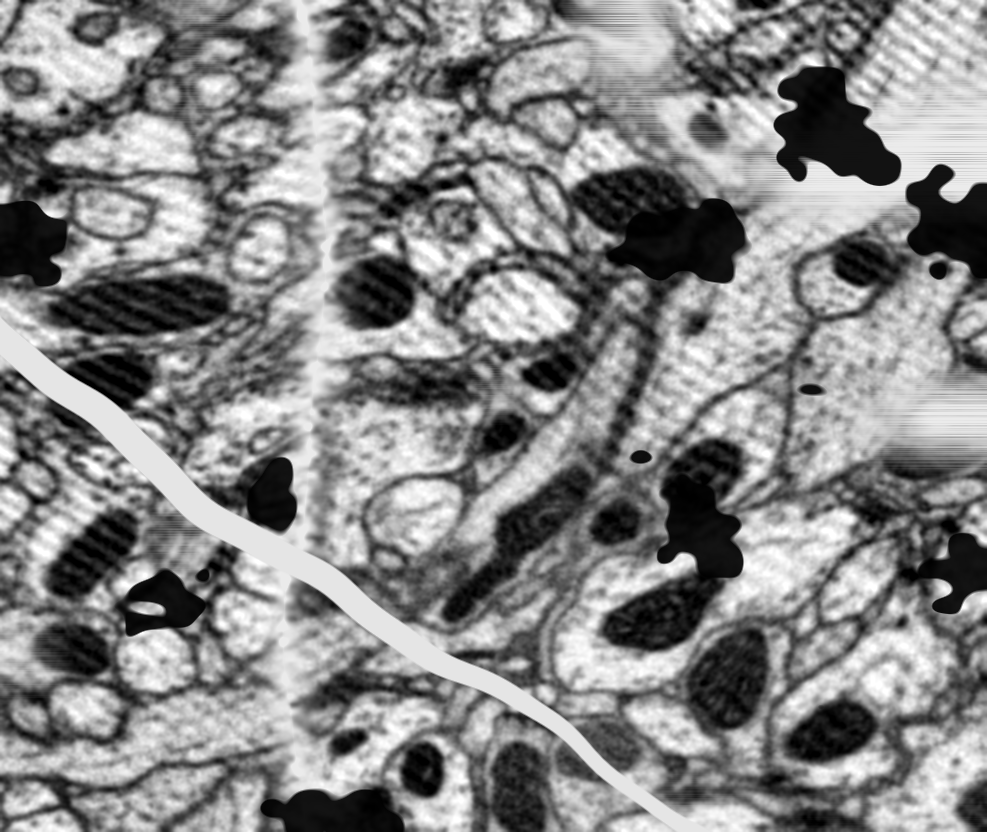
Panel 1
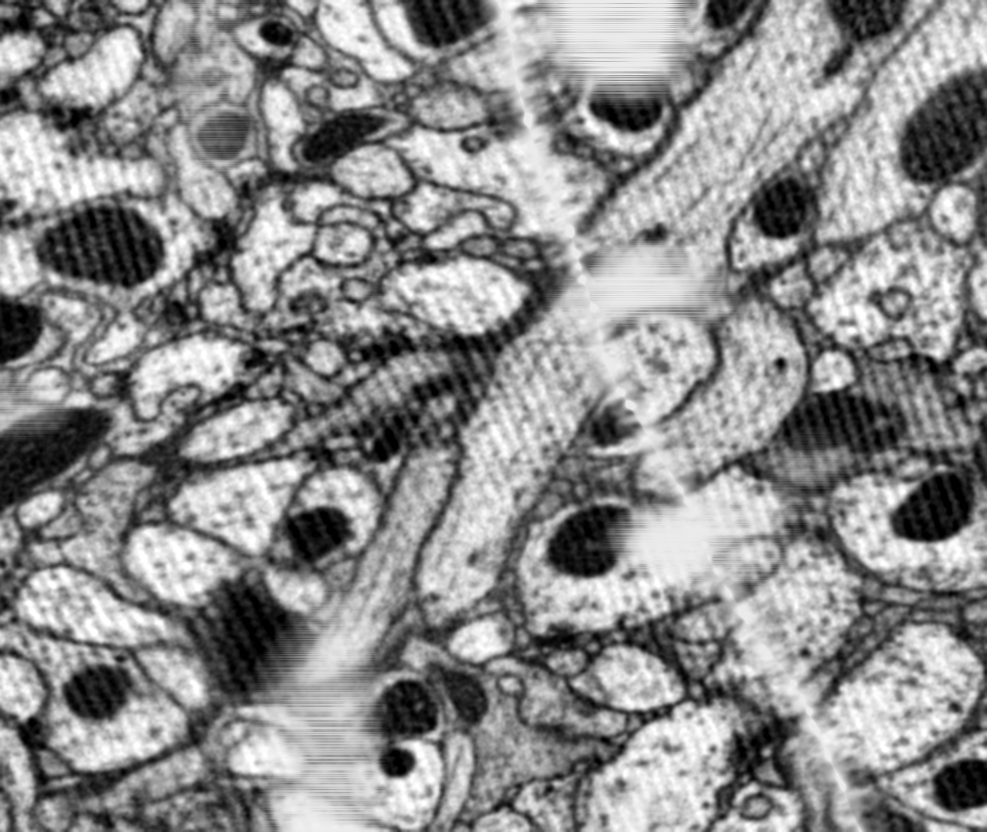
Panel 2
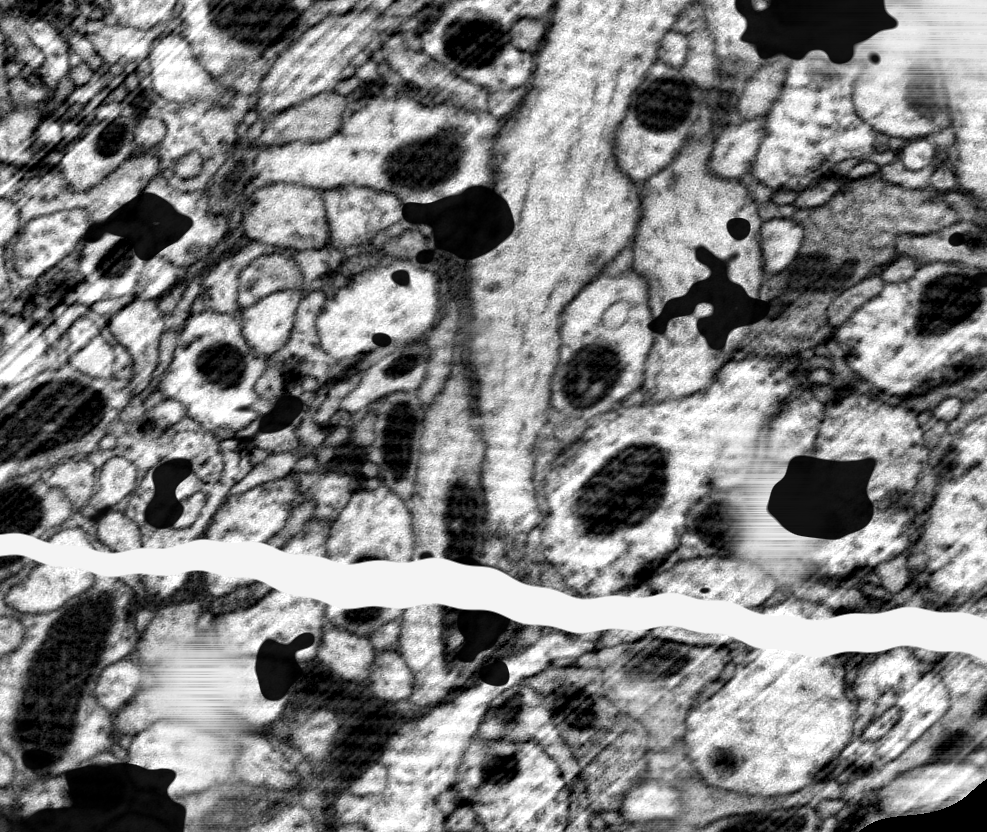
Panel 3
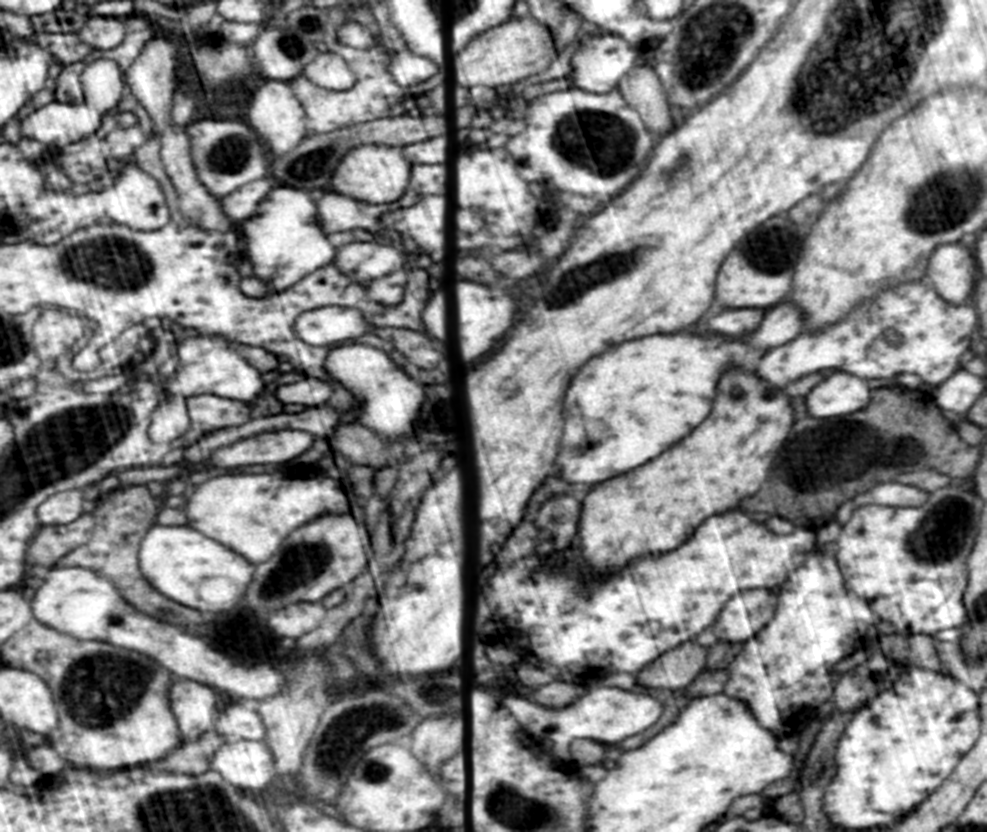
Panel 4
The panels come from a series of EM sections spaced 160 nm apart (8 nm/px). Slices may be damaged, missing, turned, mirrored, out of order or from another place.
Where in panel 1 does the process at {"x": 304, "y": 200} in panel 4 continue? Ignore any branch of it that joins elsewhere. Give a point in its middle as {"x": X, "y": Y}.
{"x": 371, "y": 308}

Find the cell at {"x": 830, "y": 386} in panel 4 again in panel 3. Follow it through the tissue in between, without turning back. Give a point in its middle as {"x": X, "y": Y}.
{"x": 782, "y": 239}

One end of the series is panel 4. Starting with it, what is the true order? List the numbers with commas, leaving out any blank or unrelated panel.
4, 2, 3, 1

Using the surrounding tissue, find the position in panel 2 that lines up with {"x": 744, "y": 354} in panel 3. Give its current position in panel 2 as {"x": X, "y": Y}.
{"x": 743, "y": 459}

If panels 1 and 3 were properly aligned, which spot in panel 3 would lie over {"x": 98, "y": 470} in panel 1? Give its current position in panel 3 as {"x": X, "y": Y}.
{"x": 32, "y": 597}

